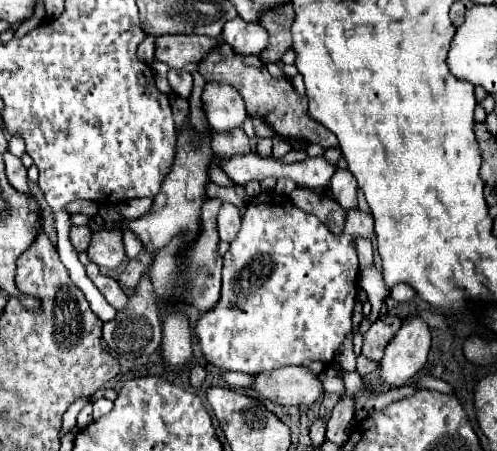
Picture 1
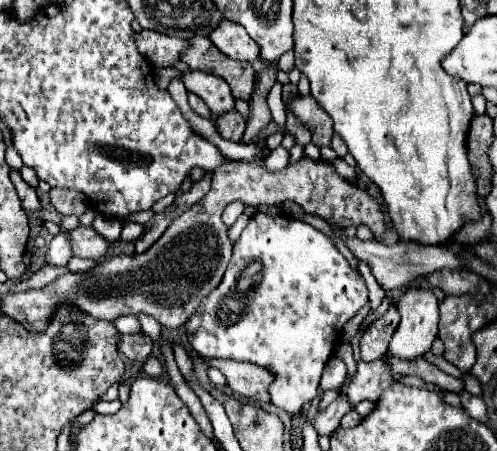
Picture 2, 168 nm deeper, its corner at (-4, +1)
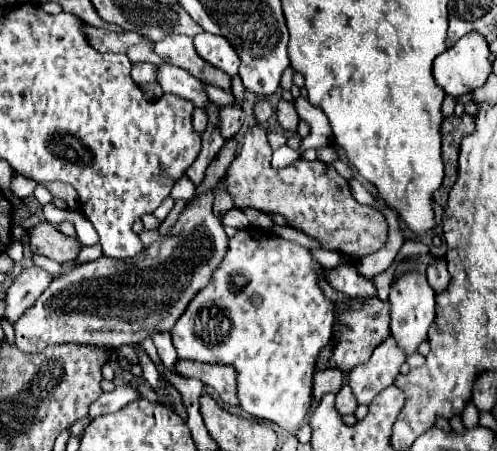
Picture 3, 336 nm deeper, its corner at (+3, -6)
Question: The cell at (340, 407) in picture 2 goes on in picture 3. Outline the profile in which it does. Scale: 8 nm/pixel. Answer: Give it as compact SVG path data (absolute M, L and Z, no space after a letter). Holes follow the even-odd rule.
M344 385L344 387L340 389L340 393L336 395L336 409L338 409L342 415L350 415L350 413L356 411L356 407L358 407L358 401L356 401L352 389L350 389L348 385Z

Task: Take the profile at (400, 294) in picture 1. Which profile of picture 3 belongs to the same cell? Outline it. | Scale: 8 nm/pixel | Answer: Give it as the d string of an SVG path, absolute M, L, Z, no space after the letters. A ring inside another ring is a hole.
M438 257L432 265L428 265L426 273L428 273L428 283L432 285L432 289L434 289L436 293L440 293L440 291L444 291L444 289L448 287L450 275L448 275L448 271L446 271L446 261L444 261L444 257Z

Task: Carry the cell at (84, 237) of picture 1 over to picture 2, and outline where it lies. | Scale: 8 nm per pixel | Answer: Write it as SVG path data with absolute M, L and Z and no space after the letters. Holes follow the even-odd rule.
M61 230L49 244L47 250L47 264L55 264L55 266L65 266L71 258L73 258L73 250L71 250L71 232L69 230Z

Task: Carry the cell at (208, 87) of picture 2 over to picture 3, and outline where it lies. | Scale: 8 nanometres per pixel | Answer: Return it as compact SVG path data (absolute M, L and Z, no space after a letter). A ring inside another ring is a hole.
M162 63L156 69L156 79L160 87L164 89L164 93L174 93L178 97L184 97L192 101L196 107L204 107L204 103L208 101L202 83L196 77L192 77L188 71L184 71L182 67Z

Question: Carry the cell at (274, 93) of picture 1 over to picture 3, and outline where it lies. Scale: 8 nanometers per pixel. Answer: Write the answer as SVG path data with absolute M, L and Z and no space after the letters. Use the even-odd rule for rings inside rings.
M166 35L164 39L154 43L154 51L166 61L172 63L176 67L186 69L188 73L192 73L196 79L216 85L220 89L230 89L230 77L212 67L210 63L204 63L204 59L198 57L194 45L192 45L192 37L186 35Z

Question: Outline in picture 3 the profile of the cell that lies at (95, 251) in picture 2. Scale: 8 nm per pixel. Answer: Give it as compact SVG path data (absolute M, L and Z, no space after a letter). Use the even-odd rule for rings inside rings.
M42 221L34 225L30 231L30 251L36 255L44 255L58 263L72 263L80 253L80 243L72 237L62 235L54 225Z

